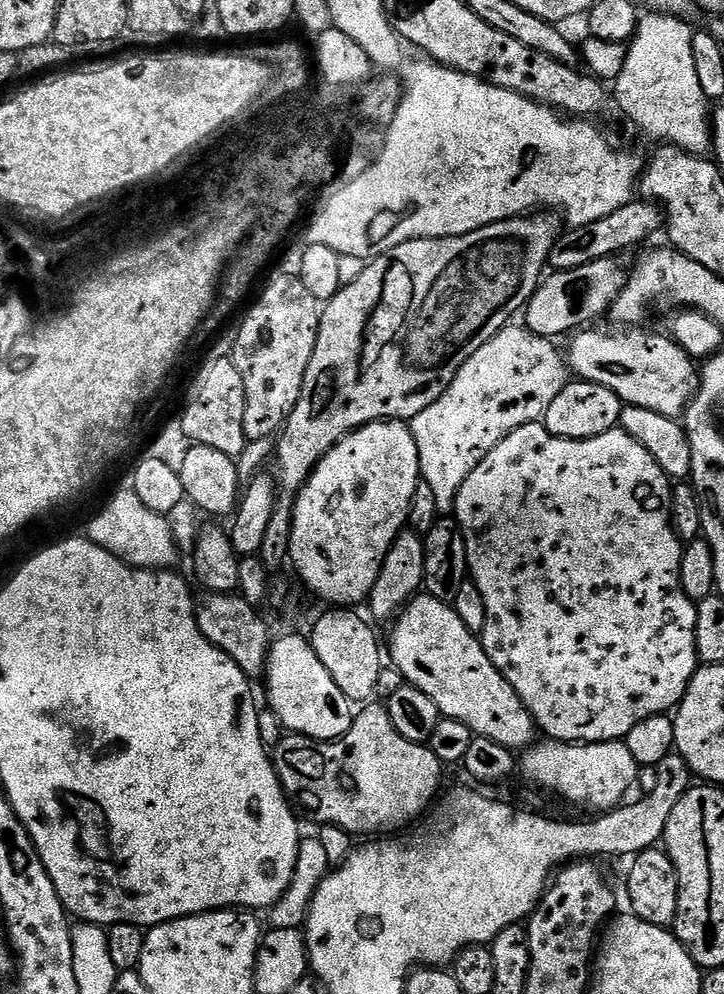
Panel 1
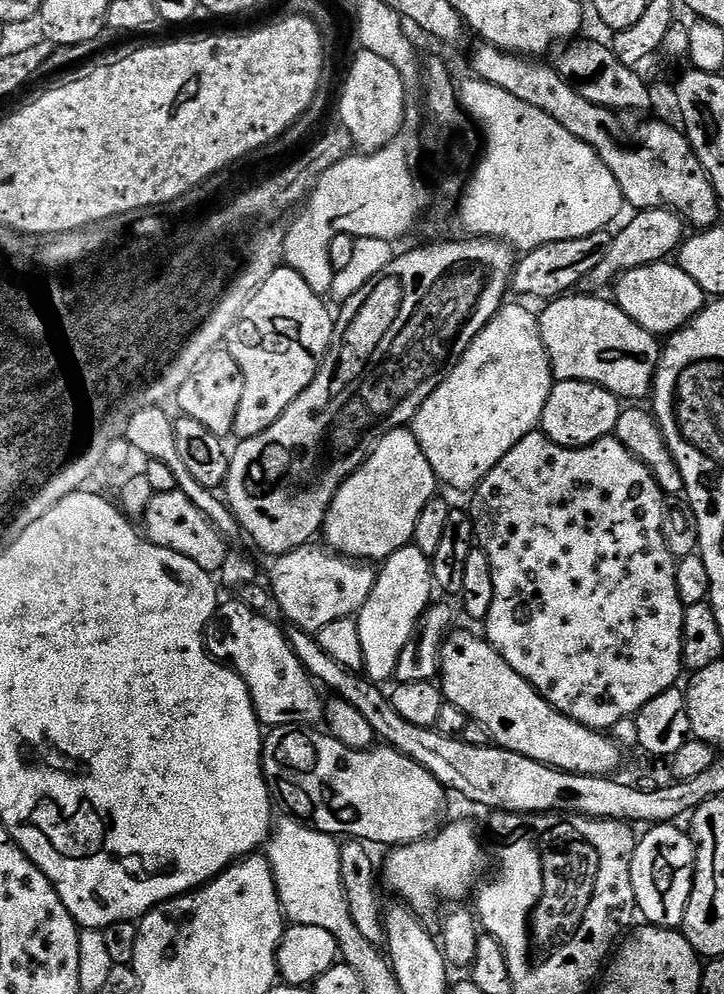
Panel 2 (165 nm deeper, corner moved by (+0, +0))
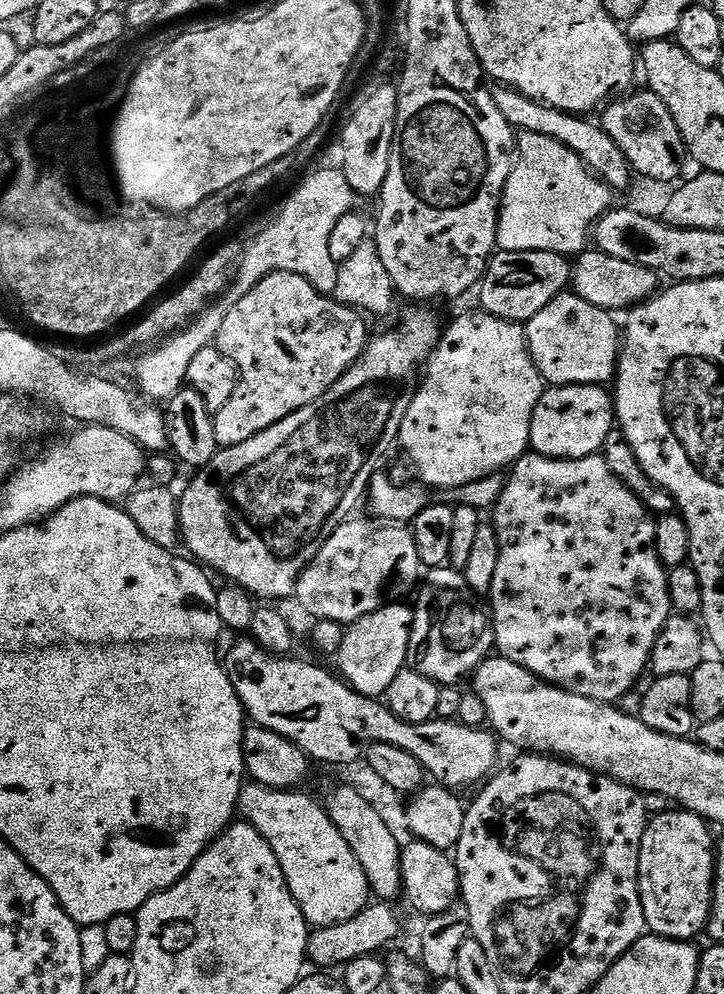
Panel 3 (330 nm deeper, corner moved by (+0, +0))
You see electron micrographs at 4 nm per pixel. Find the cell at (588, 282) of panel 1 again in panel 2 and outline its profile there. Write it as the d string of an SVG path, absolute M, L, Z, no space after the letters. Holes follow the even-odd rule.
M646 208L640 210L638 218L622 233L618 234L608 248L608 254L590 270L590 274L582 284L589 293L596 294L613 283L624 272L636 267L650 266L652 263L667 261L680 248L686 239L686 221L679 212L671 208Z

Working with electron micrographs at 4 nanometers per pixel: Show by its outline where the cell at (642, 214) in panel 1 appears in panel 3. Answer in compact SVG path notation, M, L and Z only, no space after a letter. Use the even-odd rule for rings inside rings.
M501 252L488 263L488 273L478 285L479 307L503 320L527 322L573 283L573 261L557 252Z

